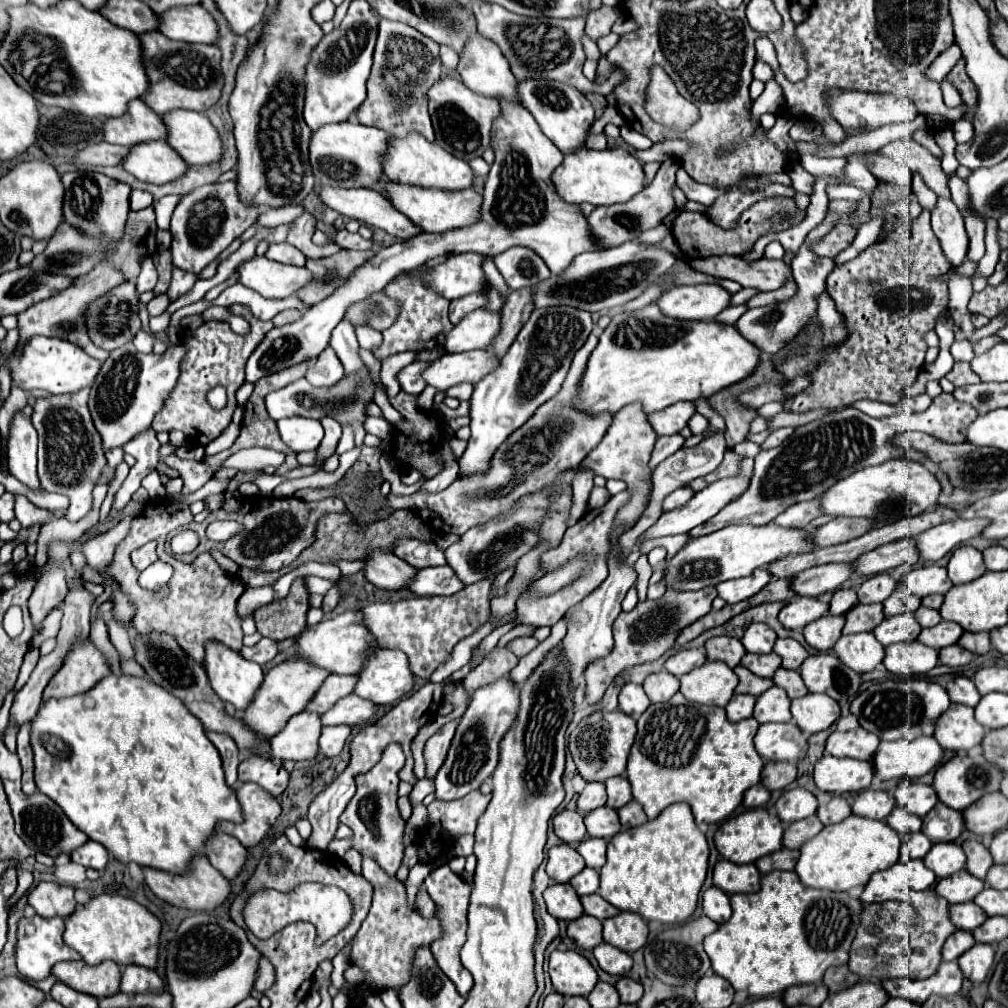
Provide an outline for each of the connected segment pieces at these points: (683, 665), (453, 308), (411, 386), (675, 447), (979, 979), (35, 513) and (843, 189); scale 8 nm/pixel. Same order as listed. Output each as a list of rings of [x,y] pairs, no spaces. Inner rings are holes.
[[[681,649],[665,661],[665,669],[669,673],[673,673],[675,677],[681,677],[681,675],[689,673],[691,669],[701,667],[705,661],[707,661],[705,653],[701,653],[697,649]]]
[[[471,293],[471,295],[465,295],[461,299],[453,299],[451,305],[449,305],[449,319],[451,323],[459,323],[467,313],[483,307],[487,301],[487,297],[483,293]]]
[[[411,363],[407,367],[403,367],[397,373],[397,381],[401,385],[401,391],[409,393],[409,395],[419,395],[425,389],[425,381],[421,379],[421,371],[427,367],[429,363]]]
[[[669,435],[669,437],[659,437],[655,443],[655,449],[651,453],[651,461],[649,461],[649,469],[655,469],[661,461],[665,461],[669,455],[673,455],[675,451],[679,451],[683,447],[685,439],[681,435]]]
[[[975,943],[967,953],[959,957],[959,967],[971,983],[983,983],[993,965],[993,957],[995,949],[991,945]]]
[[[21,495],[15,496],[14,513],[23,528],[34,524],[45,524],[53,519],[50,511],[36,507]]]
[[[829,185],[827,187],[828,200],[855,199],[859,201],[865,193],[861,189],[849,185]]]

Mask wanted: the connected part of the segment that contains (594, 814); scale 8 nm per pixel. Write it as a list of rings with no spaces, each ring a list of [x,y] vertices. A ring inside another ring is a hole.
[[[605,805],[605,807],[593,809],[591,813],[585,815],[585,827],[587,827],[587,833],[589,833],[591,837],[611,839],[613,835],[619,833],[621,823],[619,823],[617,811]]]

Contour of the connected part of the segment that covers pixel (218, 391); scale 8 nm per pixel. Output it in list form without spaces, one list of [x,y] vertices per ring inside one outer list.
[[[218,385],[216,388],[211,389],[207,394],[209,404],[215,409],[221,409],[226,405],[227,395],[225,388]]]

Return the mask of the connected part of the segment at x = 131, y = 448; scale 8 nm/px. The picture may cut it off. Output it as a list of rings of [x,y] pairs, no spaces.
[[[153,429],[141,433],[139,437],[135,437],[133,441],[129,441],[129,443],[123,447],[125,453],[133,455],[136,459],[136,463],[129,469],[127,479],[123,481],[123,485],[119,487],[119,491],[117,491],[115,497],[113,497],[113,507],[111,507],[111,513],[113,513],[113,515],[119,513],[119,511],[131,501],[131,495],[141,487],[142,479],[156,469],[160,461],[160,447],[160,442],[157,441]]]

